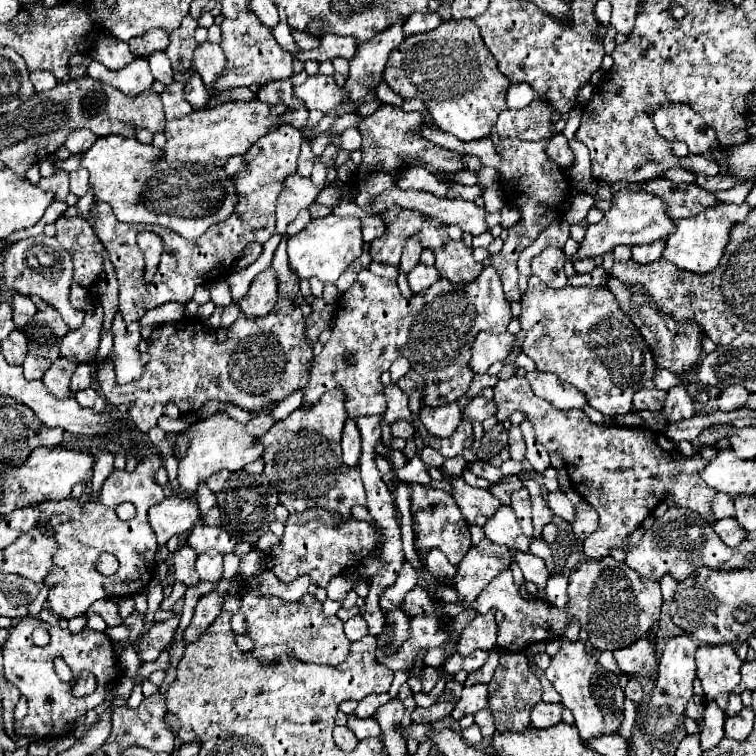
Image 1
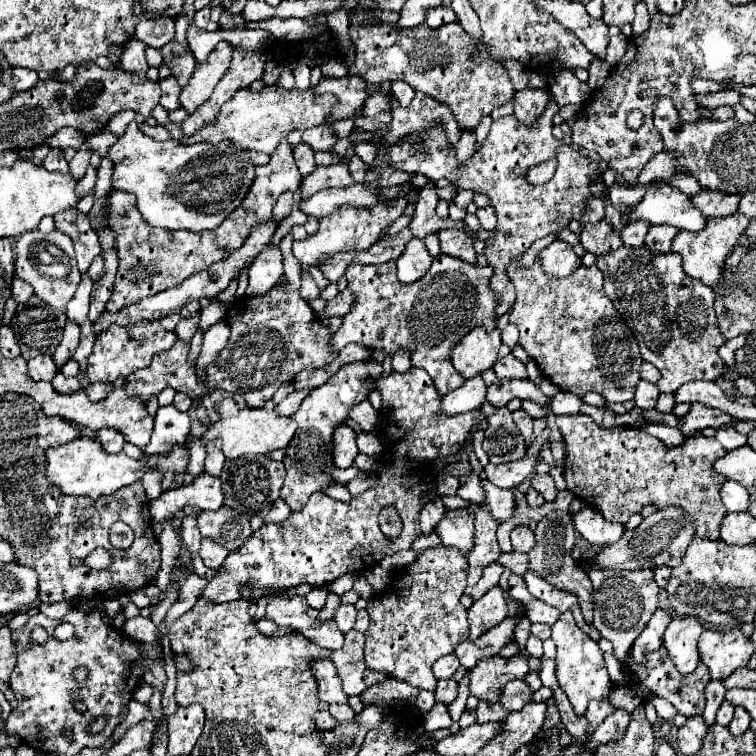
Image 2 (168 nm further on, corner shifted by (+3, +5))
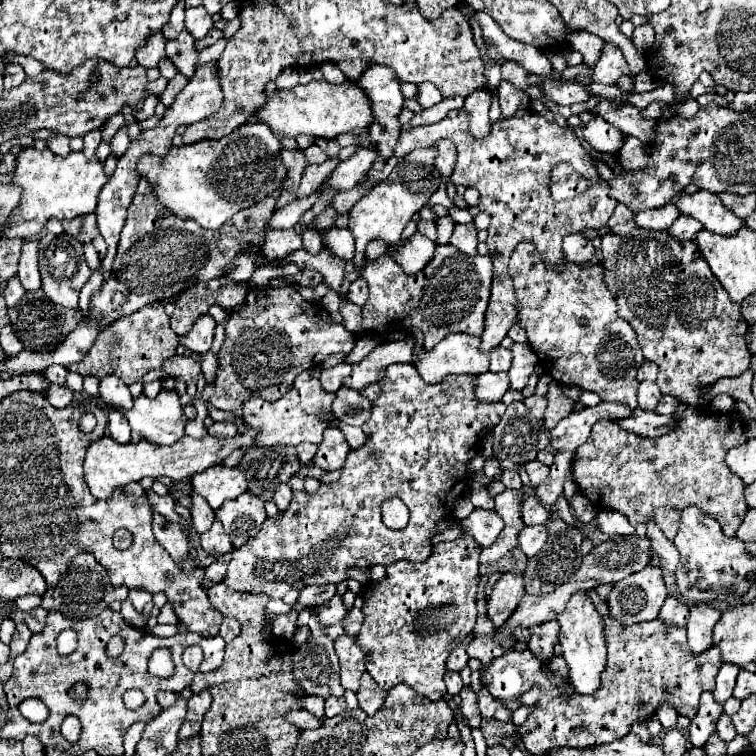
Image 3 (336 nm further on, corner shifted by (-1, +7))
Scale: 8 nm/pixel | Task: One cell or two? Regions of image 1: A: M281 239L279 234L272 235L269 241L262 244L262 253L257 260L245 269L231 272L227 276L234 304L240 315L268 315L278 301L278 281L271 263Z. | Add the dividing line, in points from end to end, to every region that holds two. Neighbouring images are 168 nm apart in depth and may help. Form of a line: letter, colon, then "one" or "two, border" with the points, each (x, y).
A: two, border (270, 266), (266, 267), (250, 283), (243, 296), (234, 300)

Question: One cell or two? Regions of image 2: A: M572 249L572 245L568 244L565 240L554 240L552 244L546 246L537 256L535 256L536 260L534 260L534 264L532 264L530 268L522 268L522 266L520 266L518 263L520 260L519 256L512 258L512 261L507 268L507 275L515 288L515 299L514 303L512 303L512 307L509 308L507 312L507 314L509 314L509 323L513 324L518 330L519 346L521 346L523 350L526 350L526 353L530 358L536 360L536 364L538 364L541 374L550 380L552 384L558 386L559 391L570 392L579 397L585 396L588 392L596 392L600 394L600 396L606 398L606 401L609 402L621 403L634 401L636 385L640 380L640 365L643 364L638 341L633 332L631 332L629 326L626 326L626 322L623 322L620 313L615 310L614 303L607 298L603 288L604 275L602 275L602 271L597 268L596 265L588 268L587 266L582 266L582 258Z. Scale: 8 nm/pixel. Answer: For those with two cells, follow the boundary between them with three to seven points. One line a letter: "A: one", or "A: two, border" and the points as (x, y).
A: two, border (538, 254), (540, 267), (552, 276), (565, 276), (577, 267), (582, 266)

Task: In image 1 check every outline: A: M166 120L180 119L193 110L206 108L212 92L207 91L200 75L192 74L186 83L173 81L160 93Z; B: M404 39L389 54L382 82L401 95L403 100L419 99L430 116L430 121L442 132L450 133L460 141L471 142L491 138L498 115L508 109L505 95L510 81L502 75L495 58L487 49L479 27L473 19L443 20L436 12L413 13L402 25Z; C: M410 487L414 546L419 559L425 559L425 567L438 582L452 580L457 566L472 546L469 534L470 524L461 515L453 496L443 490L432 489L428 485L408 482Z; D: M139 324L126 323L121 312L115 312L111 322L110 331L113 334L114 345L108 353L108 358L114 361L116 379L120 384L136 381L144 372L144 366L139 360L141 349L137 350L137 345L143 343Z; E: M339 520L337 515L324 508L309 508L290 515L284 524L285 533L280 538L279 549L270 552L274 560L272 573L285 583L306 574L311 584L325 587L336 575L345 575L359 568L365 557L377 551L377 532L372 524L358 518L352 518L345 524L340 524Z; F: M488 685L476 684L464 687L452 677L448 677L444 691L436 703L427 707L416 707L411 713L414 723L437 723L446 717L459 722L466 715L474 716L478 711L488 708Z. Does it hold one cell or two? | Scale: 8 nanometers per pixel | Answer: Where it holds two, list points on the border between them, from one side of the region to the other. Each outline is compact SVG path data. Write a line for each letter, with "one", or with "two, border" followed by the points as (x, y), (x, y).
A: two, border (184, 83), (184, 97), (194, 109)
B: two, border (444, 21), (431, 30), (416, 32), (404, 38)
C: two, border (426, 560), (427, 554), (432, 549), (438, 549), (456, 566)
D: one
E: one
F: two, border (464, 687), (456, 704), (449, 713), (450, 716)

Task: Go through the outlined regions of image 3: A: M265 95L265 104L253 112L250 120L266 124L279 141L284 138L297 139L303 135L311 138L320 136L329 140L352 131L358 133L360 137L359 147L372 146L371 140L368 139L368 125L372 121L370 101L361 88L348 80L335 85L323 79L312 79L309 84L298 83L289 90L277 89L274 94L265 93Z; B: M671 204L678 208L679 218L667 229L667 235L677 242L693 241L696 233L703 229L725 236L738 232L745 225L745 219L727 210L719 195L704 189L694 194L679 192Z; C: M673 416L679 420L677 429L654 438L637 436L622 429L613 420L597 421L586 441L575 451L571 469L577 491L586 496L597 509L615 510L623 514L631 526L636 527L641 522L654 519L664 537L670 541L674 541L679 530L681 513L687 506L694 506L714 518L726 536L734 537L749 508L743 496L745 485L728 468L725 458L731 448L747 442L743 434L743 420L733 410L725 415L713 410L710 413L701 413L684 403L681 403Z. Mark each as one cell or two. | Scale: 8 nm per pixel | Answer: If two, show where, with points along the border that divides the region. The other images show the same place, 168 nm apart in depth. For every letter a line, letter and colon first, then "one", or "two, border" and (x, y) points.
A: one
B: two, border (679, 215), (682, 214), (694, 218), (703, 228)
C: one

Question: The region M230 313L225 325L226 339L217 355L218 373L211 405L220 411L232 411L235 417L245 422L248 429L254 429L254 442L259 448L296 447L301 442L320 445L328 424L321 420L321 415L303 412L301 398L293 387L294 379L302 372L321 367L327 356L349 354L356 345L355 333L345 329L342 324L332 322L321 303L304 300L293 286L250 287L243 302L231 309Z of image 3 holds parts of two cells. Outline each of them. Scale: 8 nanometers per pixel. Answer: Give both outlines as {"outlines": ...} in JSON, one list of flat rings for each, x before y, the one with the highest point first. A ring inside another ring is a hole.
{"outlines":[[[293,286,250,287,243,302,230,311,222,349,217,355,216,387,211,405,232,411,243,419,241,406,250,398,276,402,293,387,302,372,321,367,327,356,349,354,356,345,355,333,332,322,321,303,304,300]],[[292,387,285,396,280,397,276,402,271,403,261,398,250,398,242,404,242,420,248,429,254,429,254,442,257,447,296,447,301,442,320,445,324,430,329,428,328,424,321,420,321,415,304,413,301,409,300,399,298,391]]]}

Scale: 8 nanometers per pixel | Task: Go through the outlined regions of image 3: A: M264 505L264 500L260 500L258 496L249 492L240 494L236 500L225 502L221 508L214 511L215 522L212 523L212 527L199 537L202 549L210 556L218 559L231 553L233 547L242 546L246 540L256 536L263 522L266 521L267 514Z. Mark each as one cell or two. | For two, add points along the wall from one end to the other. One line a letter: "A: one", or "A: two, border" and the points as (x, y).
A: two, border (215, 519), (221, 524), (233, 546)

